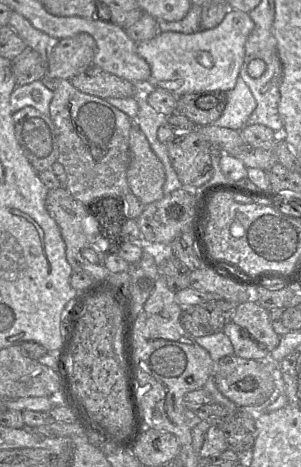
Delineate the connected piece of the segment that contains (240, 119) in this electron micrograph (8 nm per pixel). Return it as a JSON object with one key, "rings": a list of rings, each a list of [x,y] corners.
{"rings":[[[241,77],[237,78],[233,89],[224,92],[227,95],[226,106],[221,116],[212,125],[240,131],[254,111],[256,101]]]}

